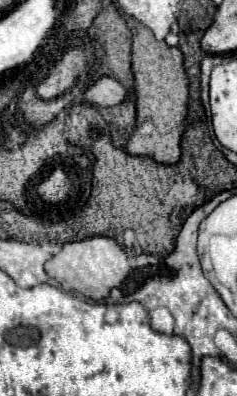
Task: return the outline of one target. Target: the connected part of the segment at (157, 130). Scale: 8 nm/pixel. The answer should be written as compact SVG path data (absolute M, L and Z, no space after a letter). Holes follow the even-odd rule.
M135 23L133 31L133 55L131 69L135 77L135 107L137 107L137 125L131 139L125 145L129 155L151 157L157 163L173 165L181 157L179 139L185 131L185 113L189 99L189 81L183 67L183 53L179 47L169 47L165 41L153 37L153 33L143 25ZM173 55L173 69L171 69Z

